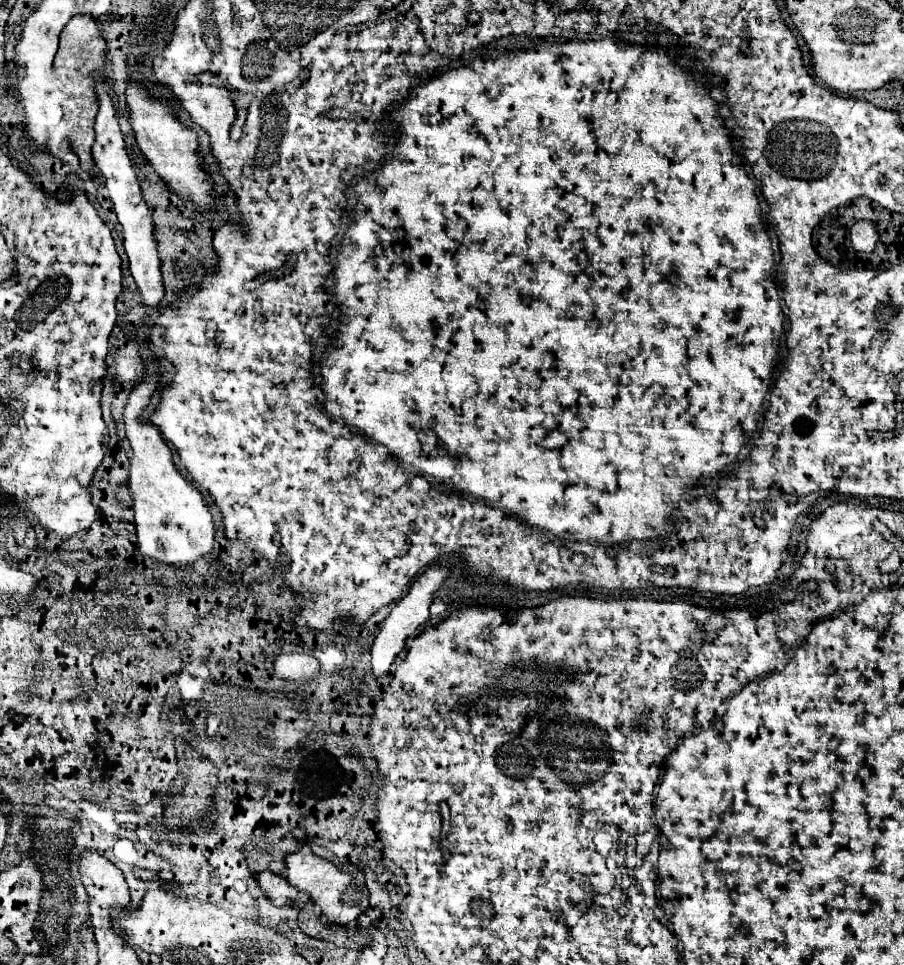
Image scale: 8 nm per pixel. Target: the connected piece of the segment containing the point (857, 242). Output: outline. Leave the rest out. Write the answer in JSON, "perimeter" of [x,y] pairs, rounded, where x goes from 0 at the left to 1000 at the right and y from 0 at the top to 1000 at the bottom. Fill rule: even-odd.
{"perimeter":[[[950,228],[941,234],[941,253],[948,261],[963,261],[970,253],[970,234],[961,228]]]}

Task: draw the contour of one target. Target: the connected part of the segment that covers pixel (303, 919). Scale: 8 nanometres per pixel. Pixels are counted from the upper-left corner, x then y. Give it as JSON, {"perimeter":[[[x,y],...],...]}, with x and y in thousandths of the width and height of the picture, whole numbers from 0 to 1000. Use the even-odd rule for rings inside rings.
{"perimeter":[[[340,935],[333,945],[331,945],[331,962],[340,968],[340,970],[346,970],[346,972],[355,972],[355,974],[364,974],[368,972],[368,964],[366,960],[357,958],[355,955],[355,943],[351,937],[346,935]]]}

